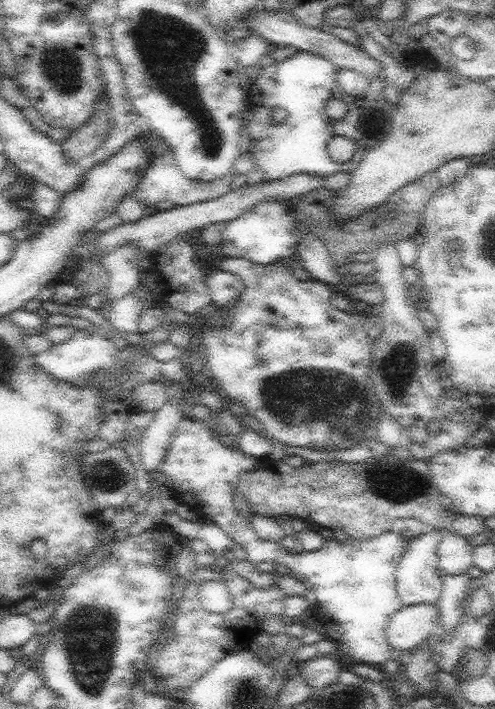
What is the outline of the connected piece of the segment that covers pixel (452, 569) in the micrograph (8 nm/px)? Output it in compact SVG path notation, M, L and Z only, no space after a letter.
M446 533L440 541L438 553L438 568L442 574L464 574L473 564L474 547L467 538L456 533Z

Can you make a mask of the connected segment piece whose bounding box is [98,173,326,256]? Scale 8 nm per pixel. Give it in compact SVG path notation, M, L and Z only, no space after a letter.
M298 173L279 181L260 182L252 186L245 183L240 189L234 188L230 193L220 196L220 198L215 200L197 202L196 204L186 206L176 206L165 211L148 211L137 222L123 222L120 226L108 232L102 232L98 241L99 252L105 256L105 254L111 253L117 246L127 242L136 243L146 250L156 251L164 244L168 244L172 239L188 237L194 233L197 234L198 230L202 230L210 224L216 224L216 222L226 224L264 200L293 202L298 197L310 194L314 190L320 190L320 188L324 187L324 180L326 180L324 175Z

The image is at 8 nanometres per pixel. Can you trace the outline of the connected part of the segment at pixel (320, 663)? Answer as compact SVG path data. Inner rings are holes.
M317 656L300 666L306 682L318 691L330 686L334 681L338 681L339 674L349 668L345 661L336 660L329 656Z

